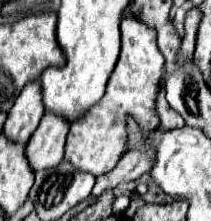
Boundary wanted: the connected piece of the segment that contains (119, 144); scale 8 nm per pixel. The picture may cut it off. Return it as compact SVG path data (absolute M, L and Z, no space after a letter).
M124 16L120 24L120 34L122 34L122 50L114 74L108 80L106 94L84 114L84 118L76 120L70 126L66 138L64 160L68 160L76 170L90 172L94 176L112 170L118 158L124 154L128 114L134 116L144 130L154 130L160 126L158 114L154 110L154 100L164 74L164 58L162 52L158 50L158 44L154 42L154 30L142 26L138 18Z

